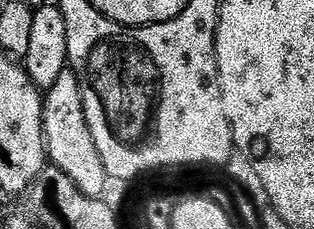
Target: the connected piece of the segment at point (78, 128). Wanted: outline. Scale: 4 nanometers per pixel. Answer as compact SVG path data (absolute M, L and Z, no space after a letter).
M70 70L58 74L54 86L42 96L44 102L44 150L51 167L62 170L74 186L87 196L103 197L104 187L110 184L107 170L102 166L102 154L94 146L94 134L86 122L86 110L82 106L82 86Z

